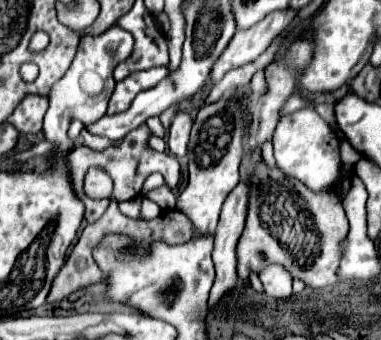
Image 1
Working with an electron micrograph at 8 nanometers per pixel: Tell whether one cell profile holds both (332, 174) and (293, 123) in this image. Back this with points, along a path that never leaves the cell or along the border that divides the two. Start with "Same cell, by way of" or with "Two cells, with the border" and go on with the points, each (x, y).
Same cell, by way of (309, 148)

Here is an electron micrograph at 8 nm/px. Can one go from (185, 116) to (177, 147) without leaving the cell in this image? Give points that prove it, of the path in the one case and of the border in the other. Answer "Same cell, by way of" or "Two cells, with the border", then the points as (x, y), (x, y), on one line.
Same cell, by way of (182, 132)

